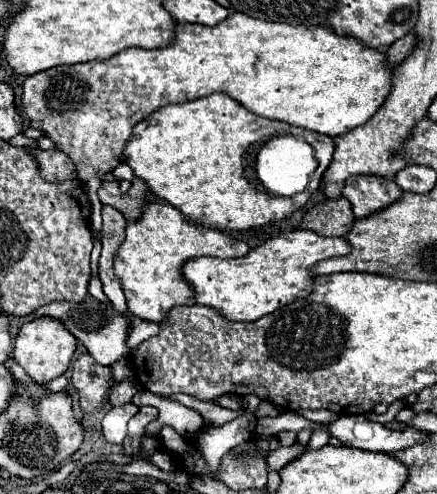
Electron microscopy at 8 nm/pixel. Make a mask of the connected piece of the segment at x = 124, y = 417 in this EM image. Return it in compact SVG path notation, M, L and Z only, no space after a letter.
M134 403L112 407L102 421L102 431L104 431L106 441L110 441L114 445L122 445L122 441L126 437L126 425L136 413L138 413L138 407Z

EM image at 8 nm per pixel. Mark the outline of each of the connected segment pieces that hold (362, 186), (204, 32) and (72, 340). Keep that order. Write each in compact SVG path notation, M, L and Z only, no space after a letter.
M360 175L344 185L342 195L350 201L356 219L364 219L398 201L402 197L402 189L390 179Z
M230 13L214 27L178 23L176 39L162 49L124 49L106 61L58 67L30 75L24 81L22 105L30 119L30 127L44 131L58 149L74 161L78 179L90 185L122 163L122 151L132 135L132 127L160 107L222 91L260 117L336 137L376 115L390 93L394 69L394 65L386 63L386 53L370 49L354 37L336 35L334 29L326 25L286 25L260 21L244 13Z
M36 317L36 319L24 323L16 335L16 341L14 341L16 363L22 365L24 371L36 383L46 383L50 379L64 375L70 367L74 351L76 351L76 337L64 327L62 321L52 319L52 317Z

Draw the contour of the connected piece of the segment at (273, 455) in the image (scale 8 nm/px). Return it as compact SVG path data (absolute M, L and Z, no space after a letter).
M292 445L292 447L278 447L274 451L268 453L266 461L268 461L268 467L274 469L274 471L280 471L286 463L290 463L292 459L296 459L304 449L300 445Z

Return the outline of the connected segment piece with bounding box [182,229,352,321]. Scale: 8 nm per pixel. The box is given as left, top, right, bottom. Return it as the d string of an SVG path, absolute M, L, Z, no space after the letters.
M298 229L268 239L242 259L196 257L186 261L182 271L196 291L198 305L214 307L230 321L256 321L278 307L310 295L316 277L312 267L322 259L348 255L350 249L344 237L322 237L314 231Z

